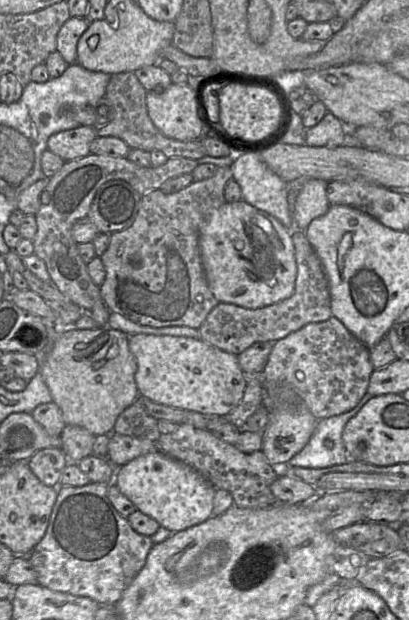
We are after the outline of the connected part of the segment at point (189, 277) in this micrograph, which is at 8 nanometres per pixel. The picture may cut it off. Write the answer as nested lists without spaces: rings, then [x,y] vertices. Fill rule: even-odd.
[[[218,167],[214,176],[193,181],[178,192],[165,194],[161,189],[155,189],[142,195],[134,222],[128,228],[110,234],[109,246],[100,257],[106,271],[100,293],[110,312],[154,328],[188,326],[198,329],[201,326],[219,301],[211,292],[203,269],[200,229],[208,215],[226,202],[224,188],[232,178],[231,167]]]

